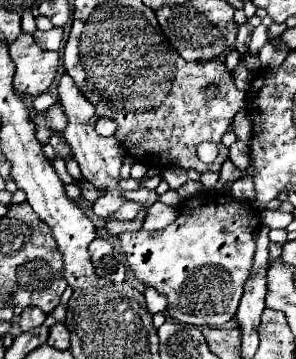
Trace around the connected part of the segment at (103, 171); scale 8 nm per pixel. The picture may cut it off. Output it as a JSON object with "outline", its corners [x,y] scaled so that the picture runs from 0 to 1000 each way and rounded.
{"outline":[[[226,203],[199,220],[193,265],[199,265],[199,292],[213,298],[213,315],[226,320],[226,359],[220,359],[213,382],[240,404],[247,437],[274,465],[280,499],[301,504],[341,538],[334,554],[314,565],[314,588],[328,604],[368,610],[429,560],[416,543],[416,526],[402,521],[402,471],[416,460],[422,415],[409,415],[409,404],[382,382],[341,382],[321,370],[321,343],[328,343],[321,337],[321,326],[328,326],[321,298],[307,298],[307,287],[274,265],[274,253],[260,248],[260,237],[247,231],[247,220]]]}

